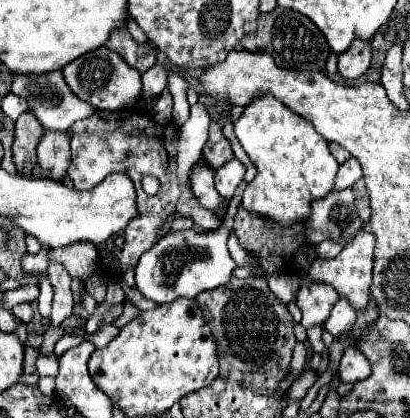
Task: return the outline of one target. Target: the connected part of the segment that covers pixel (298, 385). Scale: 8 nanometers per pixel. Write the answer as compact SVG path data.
M304 369L304 373L292 383L292 387L288 389L288 399L290 401L296 401L296 399L302 399L306 395L306 391L314 385L316 381L316 373L312 369Z

